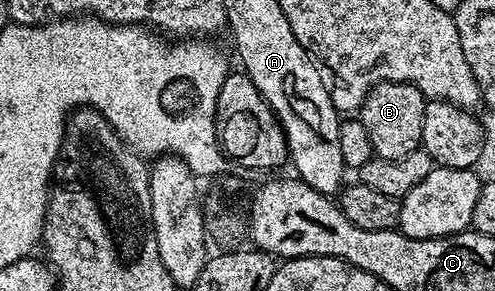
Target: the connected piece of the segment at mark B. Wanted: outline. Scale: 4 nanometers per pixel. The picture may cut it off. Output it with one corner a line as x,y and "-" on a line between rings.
378,82
357,111
359,122
365,124
365,132
369,132
369,140
375,149
374,157
397,160
420,149
423,141
421,124
425,124
426,107
427,102
418,86
409,82

